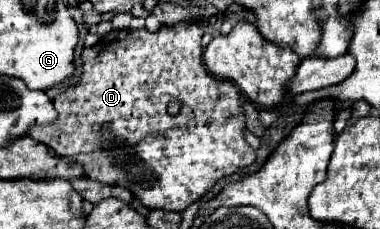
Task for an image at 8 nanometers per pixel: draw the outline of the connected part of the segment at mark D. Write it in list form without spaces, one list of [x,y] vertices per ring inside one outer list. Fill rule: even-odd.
[[[183,21],[177,23],[173,27],[161,27],[159,31],[151,33],[147,29],[121,29],[121,31],[111,31],[107,33],[99,43],[95,43],[93,47],[85,47],[81,53],[81,79],[67,87],[65,91],[61,91],[53,105],[57,109],[57,119],[49,125],[41,125],[41,127],[31,127],[27,131],[29,137],[49,145],[55,153],[71,157],[73,161],[77,161],[83,167],[83,175],[87,179],[105,183],[105,185],[119,185],[129,189],[145,207],[153,207],[153,209],[173,209],[173,211],[181,211],[185,209],[189,203],[197,201],[199,197],[203,197],[217,179],[235,173],[241,167],[247,167],[255,161],[255,149],[251,145],[247,145],[247,141],[243,139],[243,129],[245,129],[245,117],[241,111],[241,103],[239,103],[239,89],[227,81],[227,79],[217,79],[213,73],[207,71],[205,63],[201,63],[201,27],[195,21]],[[171,101],[179,101],[181,109],[177,115],[169,115],[167,107]]]

